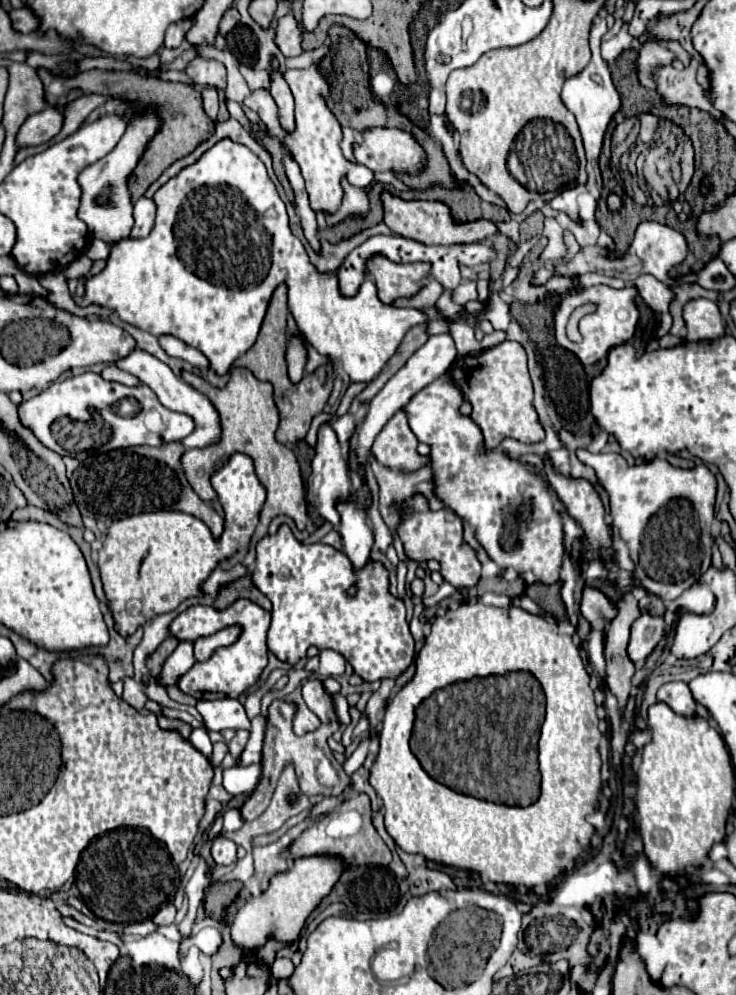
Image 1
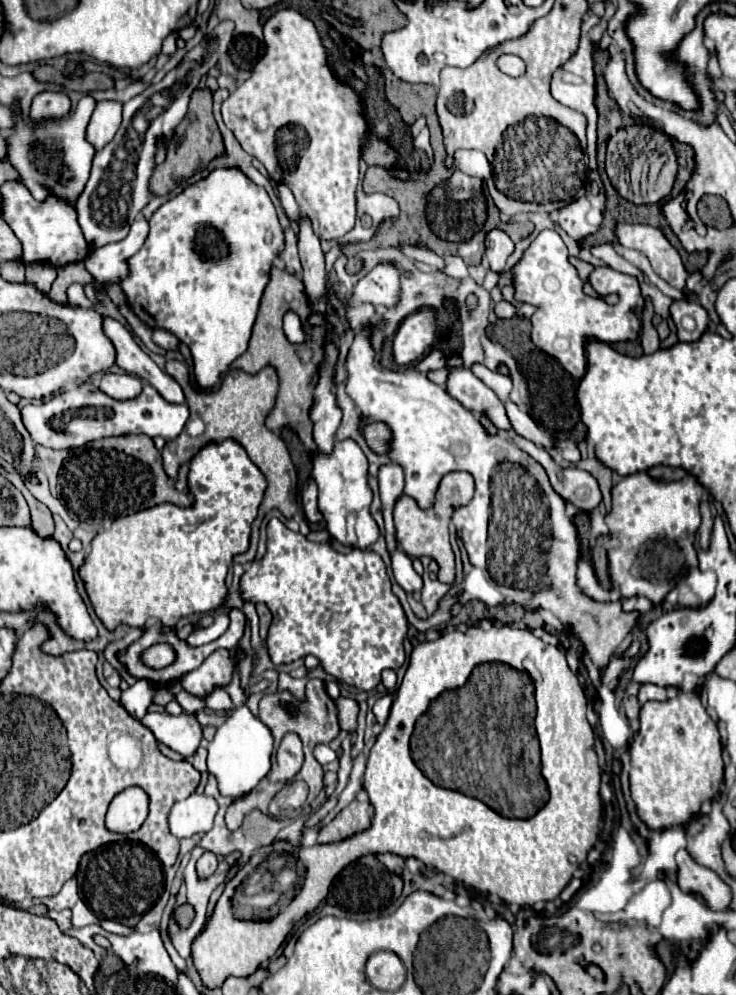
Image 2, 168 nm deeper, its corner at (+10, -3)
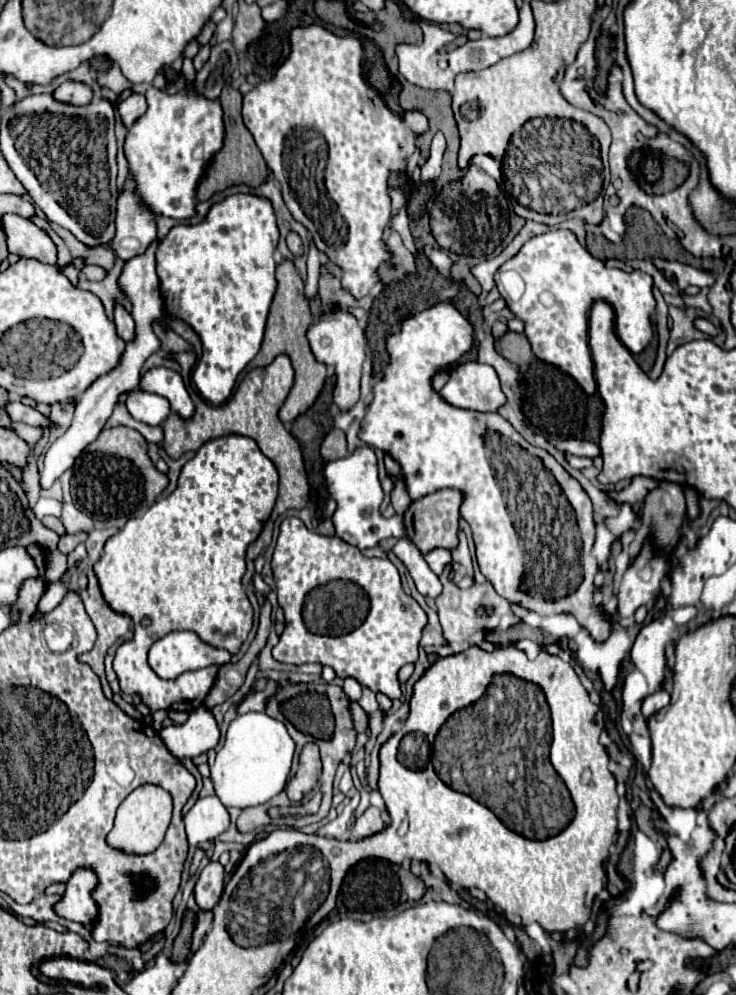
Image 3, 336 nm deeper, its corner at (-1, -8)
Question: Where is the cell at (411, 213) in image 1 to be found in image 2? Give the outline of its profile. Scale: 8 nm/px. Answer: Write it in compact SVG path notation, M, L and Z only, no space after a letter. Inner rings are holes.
M491 230L485 236L485 246L487 246L485 256L489 258L489 264L497 264L497 270L503 270L507 258L513 254L511 238L503 230Z

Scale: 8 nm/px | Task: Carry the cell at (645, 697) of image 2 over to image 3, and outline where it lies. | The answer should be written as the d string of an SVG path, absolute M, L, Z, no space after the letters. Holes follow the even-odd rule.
M658 689L656 693L652 693L650 697L644 699L644 703L642 703L642 715L648 719L652 713L660 711L660 709L666 707L668 703L670 703L670 695L668 695L668 691Z

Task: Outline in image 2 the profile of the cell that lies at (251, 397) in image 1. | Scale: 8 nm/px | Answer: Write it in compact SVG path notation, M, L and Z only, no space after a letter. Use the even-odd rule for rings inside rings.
M167 360L167 366L165 366L165 372L169 376L173 376L183 392L185 392L185 398L187 398L187 406L191 410L191 414L199 416L205 420L207 428L203 432L203 436L197 436L197 438L191 438L191 436L177 436L175 440L169 440L167 446L163 448L161 456L163 456L163 466L165 466L165 472L169 474L171 480L177 480L177 474L179 474L179 468L181 464L185 462L191 462L193 456L205 448L207 444L213 444L213 442L223 442L227 438L233 438L235 442L239 442L251 462L263 472L265 480L267 480L267 490L265 490L265 498L261 502L261 508L259 508L259 516L255 518L253 526L251 526L251 546L247 552L238 554L233 558L234 563L243 564L251 562L255 558L255 550L257 550L257 540L259 540L259 526L261 526L261 520L263 516L273 510L273 508L279 508L285 518L291 518L295 514L300 505L297 501L297 472L291 458L289 458L289 450L285 446L285 442L281 438L277 438L271 430L265 428L265 418L267 414L273 410L273 404L275 404L275 394L277 394L277 374L271 366L263 368L259 374L251 376L243 370L235 370L235 372L229 372L225 378L223 378L223 384L221 388L217 390L217 404L215 404L215 412L211 414L209 408L211 408L211 402L215 394L211 392L199 392L195 386L191 386L191 378L189 378L189 372L187 372L187 366L179 360Z

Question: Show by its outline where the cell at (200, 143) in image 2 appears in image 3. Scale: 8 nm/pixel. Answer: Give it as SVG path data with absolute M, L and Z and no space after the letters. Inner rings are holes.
M224 87L222 89L222 95L220 95L220 101L222 101L222 109L224 109L224 121L226 121L226 143L222 147L222 151L214 157L212 161L212 167L208 169L206 177L202 179L200 187L198 187L198 201L208 201L214 193L220 193L224 191L226 187L232 187L232 185L248 185L252 189L260 187L262 183L266 183L268 179L268 165L260 153L260 149L256 147L254 143L254 137L252 133L248 133L244 121L242 121L242 93L234 87Z

